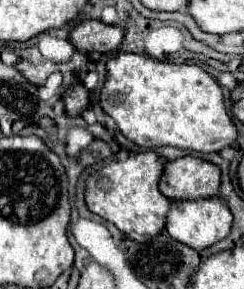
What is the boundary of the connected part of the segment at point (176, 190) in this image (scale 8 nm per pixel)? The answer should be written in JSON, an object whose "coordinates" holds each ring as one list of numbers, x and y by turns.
{"coordinates":[[192,156,166,164,166,176,160,184,162,194,170,200,220,198,220,168]]}

